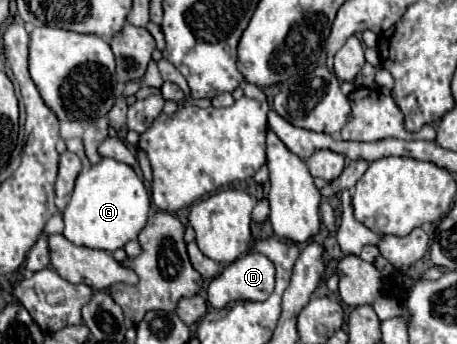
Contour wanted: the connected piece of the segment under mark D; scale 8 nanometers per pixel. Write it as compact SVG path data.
M260 252L228 264L208 286L208 302L222 310L238 300L262 302L274 292L274 264Z

